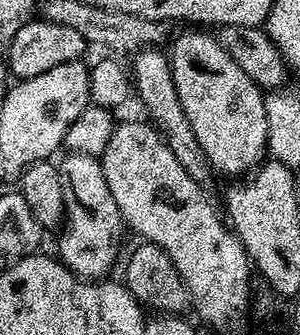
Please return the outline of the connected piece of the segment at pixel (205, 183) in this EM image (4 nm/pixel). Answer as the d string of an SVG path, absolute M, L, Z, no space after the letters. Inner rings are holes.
M146 48L144 52L136 53L132 57L136 91L138 88L142 98L149 103L154 116L152 119L159 125L166 146L171 150L171 154L175 154L175 158L179 158L191 182L195 182L206 190L212 190L217 184L218 177L209 167L209 161L205 159L199 141L195 138L195 130L191 130L191 122L187 122L187 114L183 114L183 106L179 106L179 94L175 94L175 78L169 65L170 57L166 53L164 56L163 53L164 51L156 48ZM135 71L137 71L137 76Z

